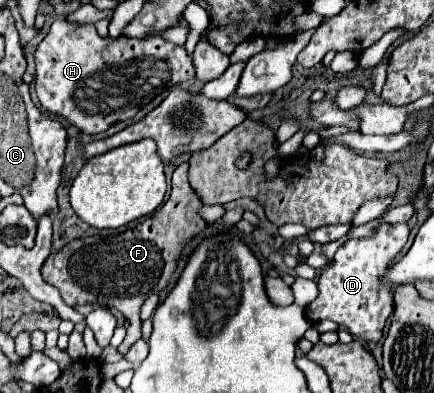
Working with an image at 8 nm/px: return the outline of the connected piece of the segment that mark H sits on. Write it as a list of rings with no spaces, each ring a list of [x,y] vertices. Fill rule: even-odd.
[[[59,19],[51,25],[47,37],[39,43],[35,51],[35,93],[39,97],[39,103],[45,111],[65,117],[71,125],[75,125],[79,131],[87,135],[103,133],[117,121],[131,119],[139,109],[143,109],[149,101],[163,93],[169,87],[187,83],[195,77],[195,69],[191,65],[191,57],[187,55],[185,47],[173,45],[165,41],[163,37],[145,37],[145,39],[133,39],[133,37],[99,37],[95,31],[95,25],[75,25],[65,19]]]

